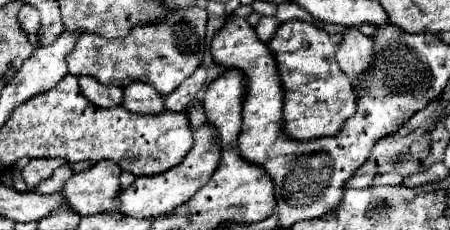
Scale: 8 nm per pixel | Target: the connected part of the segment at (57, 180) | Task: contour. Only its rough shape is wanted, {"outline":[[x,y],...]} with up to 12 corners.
{"outline":[[64,164],[40,186],[38,194],[62,192],[64,182],[74,174],[70,164]]}

